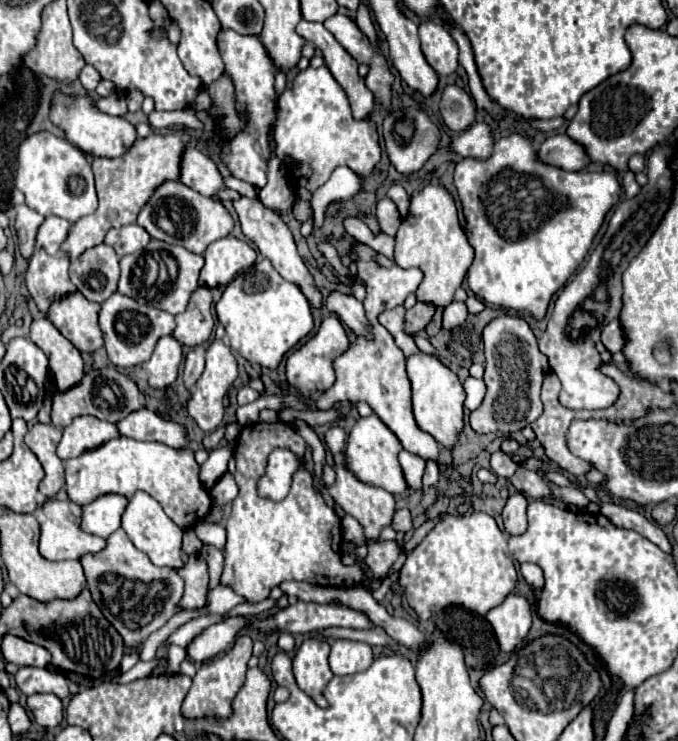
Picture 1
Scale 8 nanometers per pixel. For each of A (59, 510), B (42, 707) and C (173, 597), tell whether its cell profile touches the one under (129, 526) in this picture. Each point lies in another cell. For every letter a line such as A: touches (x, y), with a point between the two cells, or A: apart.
A: apart
B: apart
C: touches (144, 552)

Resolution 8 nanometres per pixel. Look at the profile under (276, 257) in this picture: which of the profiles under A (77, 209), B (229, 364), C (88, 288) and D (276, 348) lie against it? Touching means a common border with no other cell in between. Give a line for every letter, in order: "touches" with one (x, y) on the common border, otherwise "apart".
A: apart
B: apart
C: apart
D: touches (289, 281)

